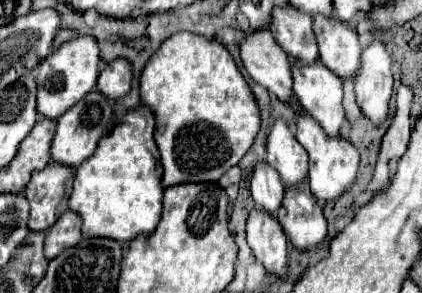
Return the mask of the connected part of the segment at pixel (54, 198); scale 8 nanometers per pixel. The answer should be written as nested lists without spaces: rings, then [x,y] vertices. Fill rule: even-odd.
[[[50,162],[44,170],[36,170],[26,186],[26,198],[30,202],[30,226],[32,230],[48,230],[62,212],[68,210],[66,200],[72,192],[74,168]]]

